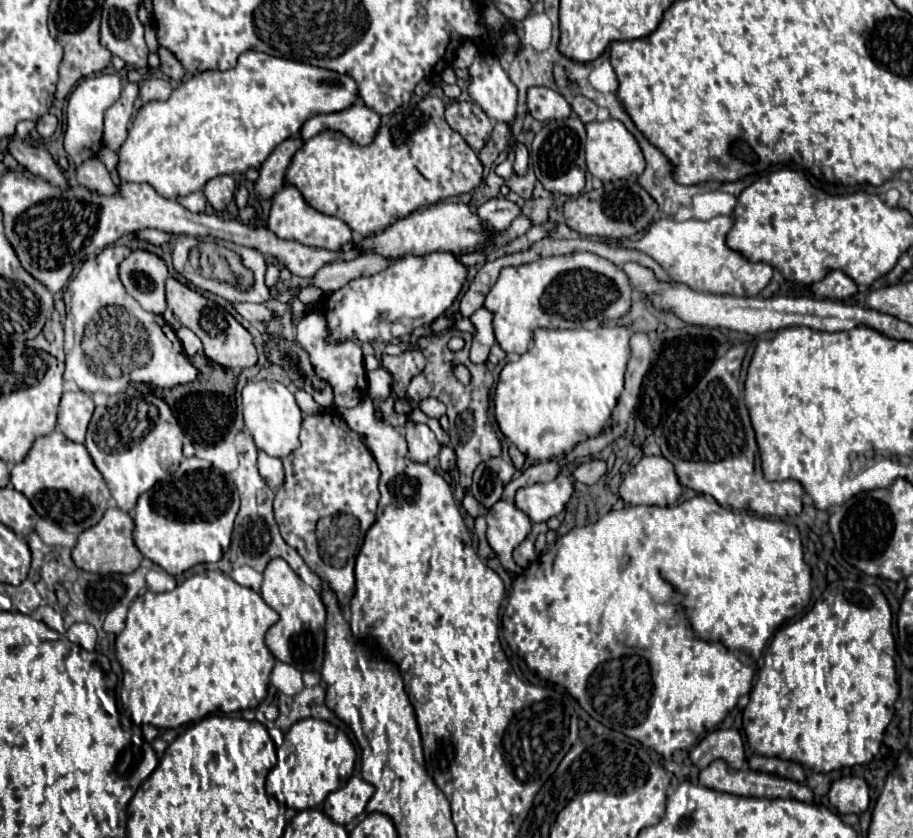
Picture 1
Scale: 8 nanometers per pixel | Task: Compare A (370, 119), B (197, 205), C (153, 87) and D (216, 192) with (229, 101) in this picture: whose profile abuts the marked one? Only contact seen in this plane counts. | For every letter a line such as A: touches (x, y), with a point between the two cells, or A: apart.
A: touches (326, 113)
B: touches (188, 193)
C: touches (164, 99)
D: touches (214, 177)

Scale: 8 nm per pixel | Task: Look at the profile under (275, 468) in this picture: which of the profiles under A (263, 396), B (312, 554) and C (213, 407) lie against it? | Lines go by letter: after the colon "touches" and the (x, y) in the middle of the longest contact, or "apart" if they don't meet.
A: touches (269, 454)
B: touches (284, 474)
C: apart

